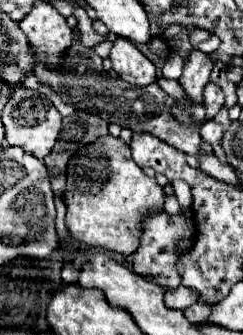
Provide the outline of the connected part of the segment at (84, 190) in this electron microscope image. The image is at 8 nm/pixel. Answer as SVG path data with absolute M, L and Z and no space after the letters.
M103 136L81 148L67 166L67 230L71 236L91 248L105 248L121 256L129 256L139 246L141 224L151 212L163 210L163 188L155 178L147 176L131 158L129 146L119 138Z

